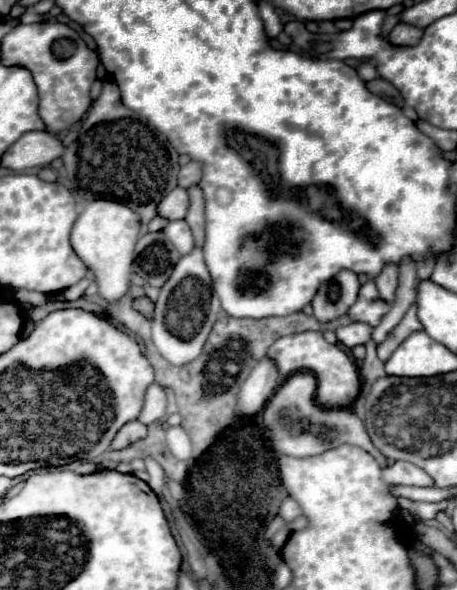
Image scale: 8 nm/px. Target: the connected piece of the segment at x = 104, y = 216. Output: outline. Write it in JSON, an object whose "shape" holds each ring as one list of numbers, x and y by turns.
{"shape":[[110,200,88,202,72,228,70,236,72,248,80,256,80,260,94,272,98,294,102,296,102,300,110,304,120,302,120,298,128,292,130,270,134,260,134,244,138,240,138,232,140,232,138,214,126,208,124,204]]}

